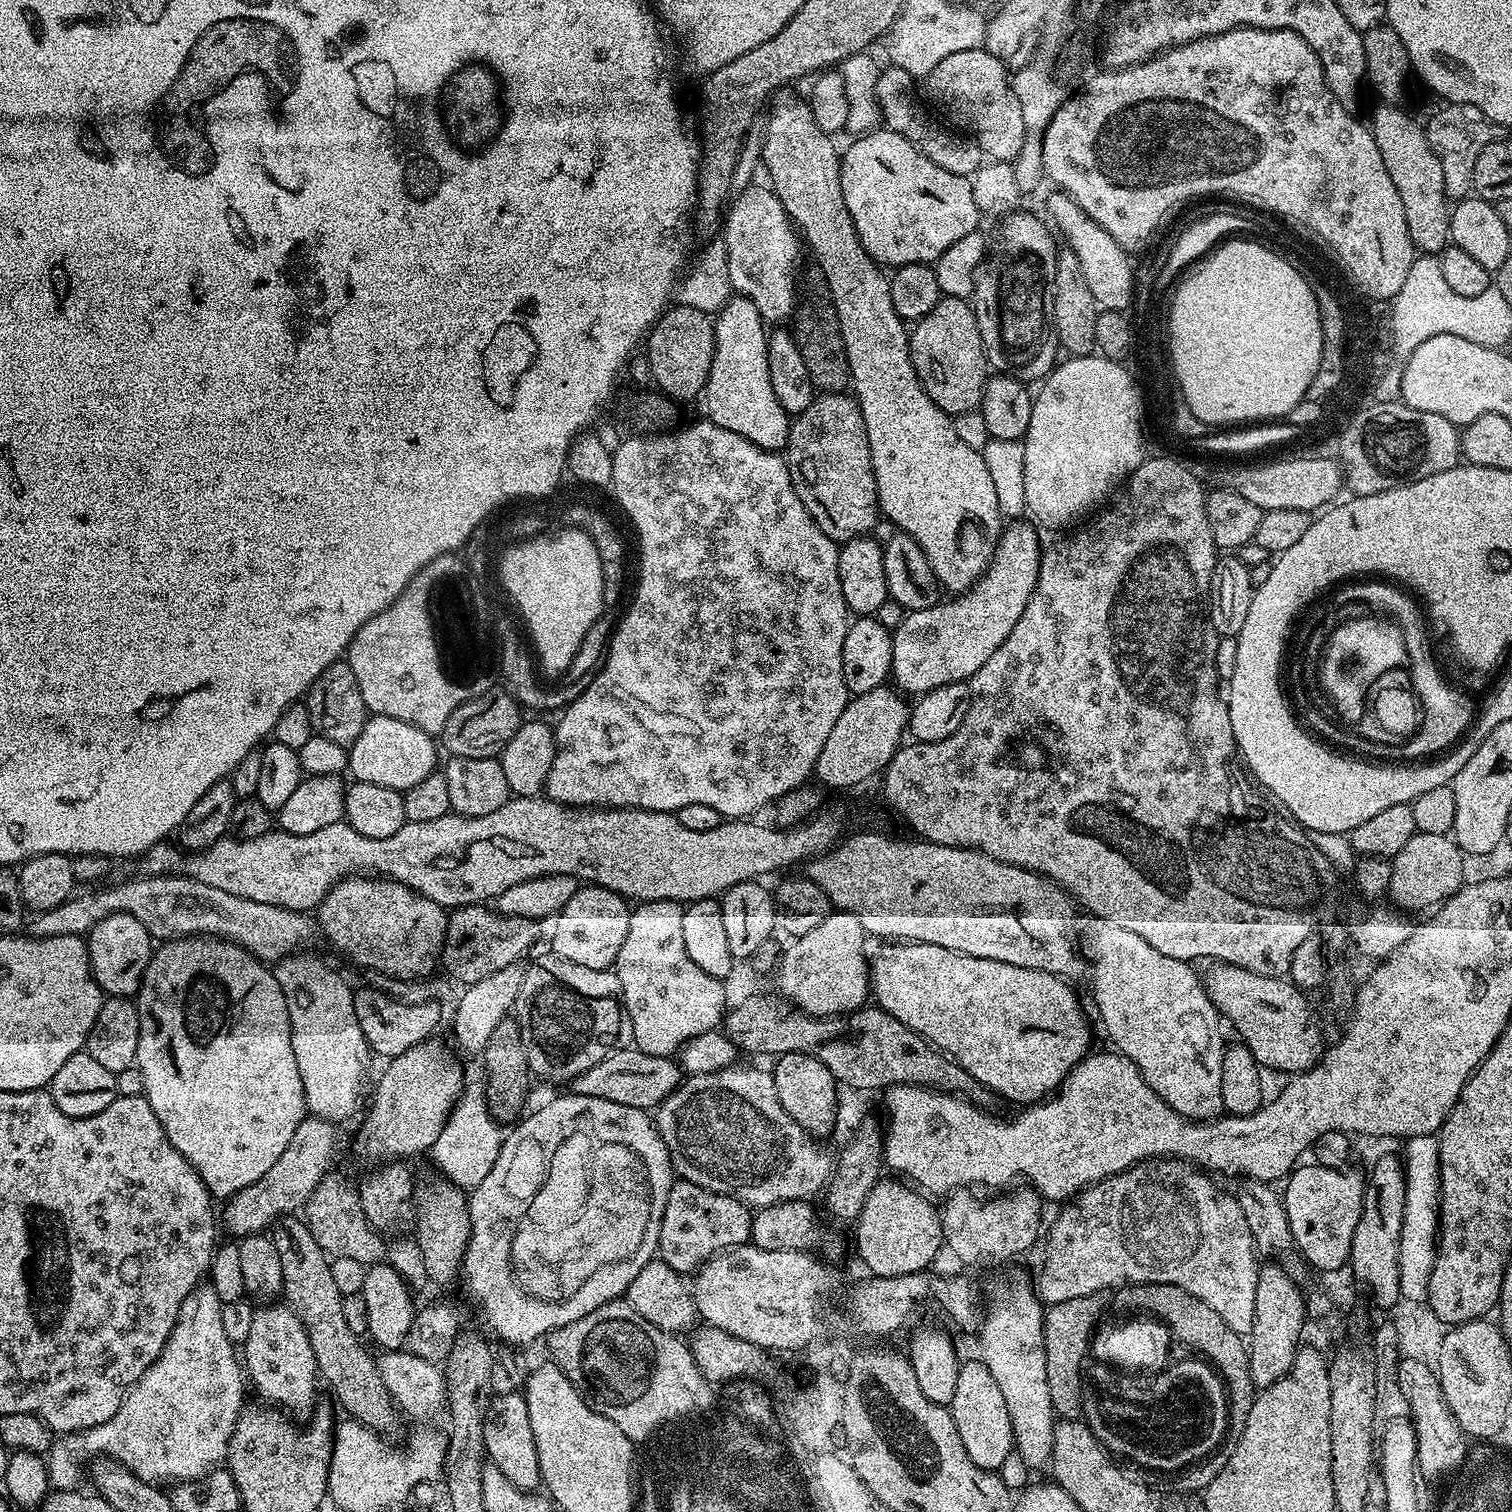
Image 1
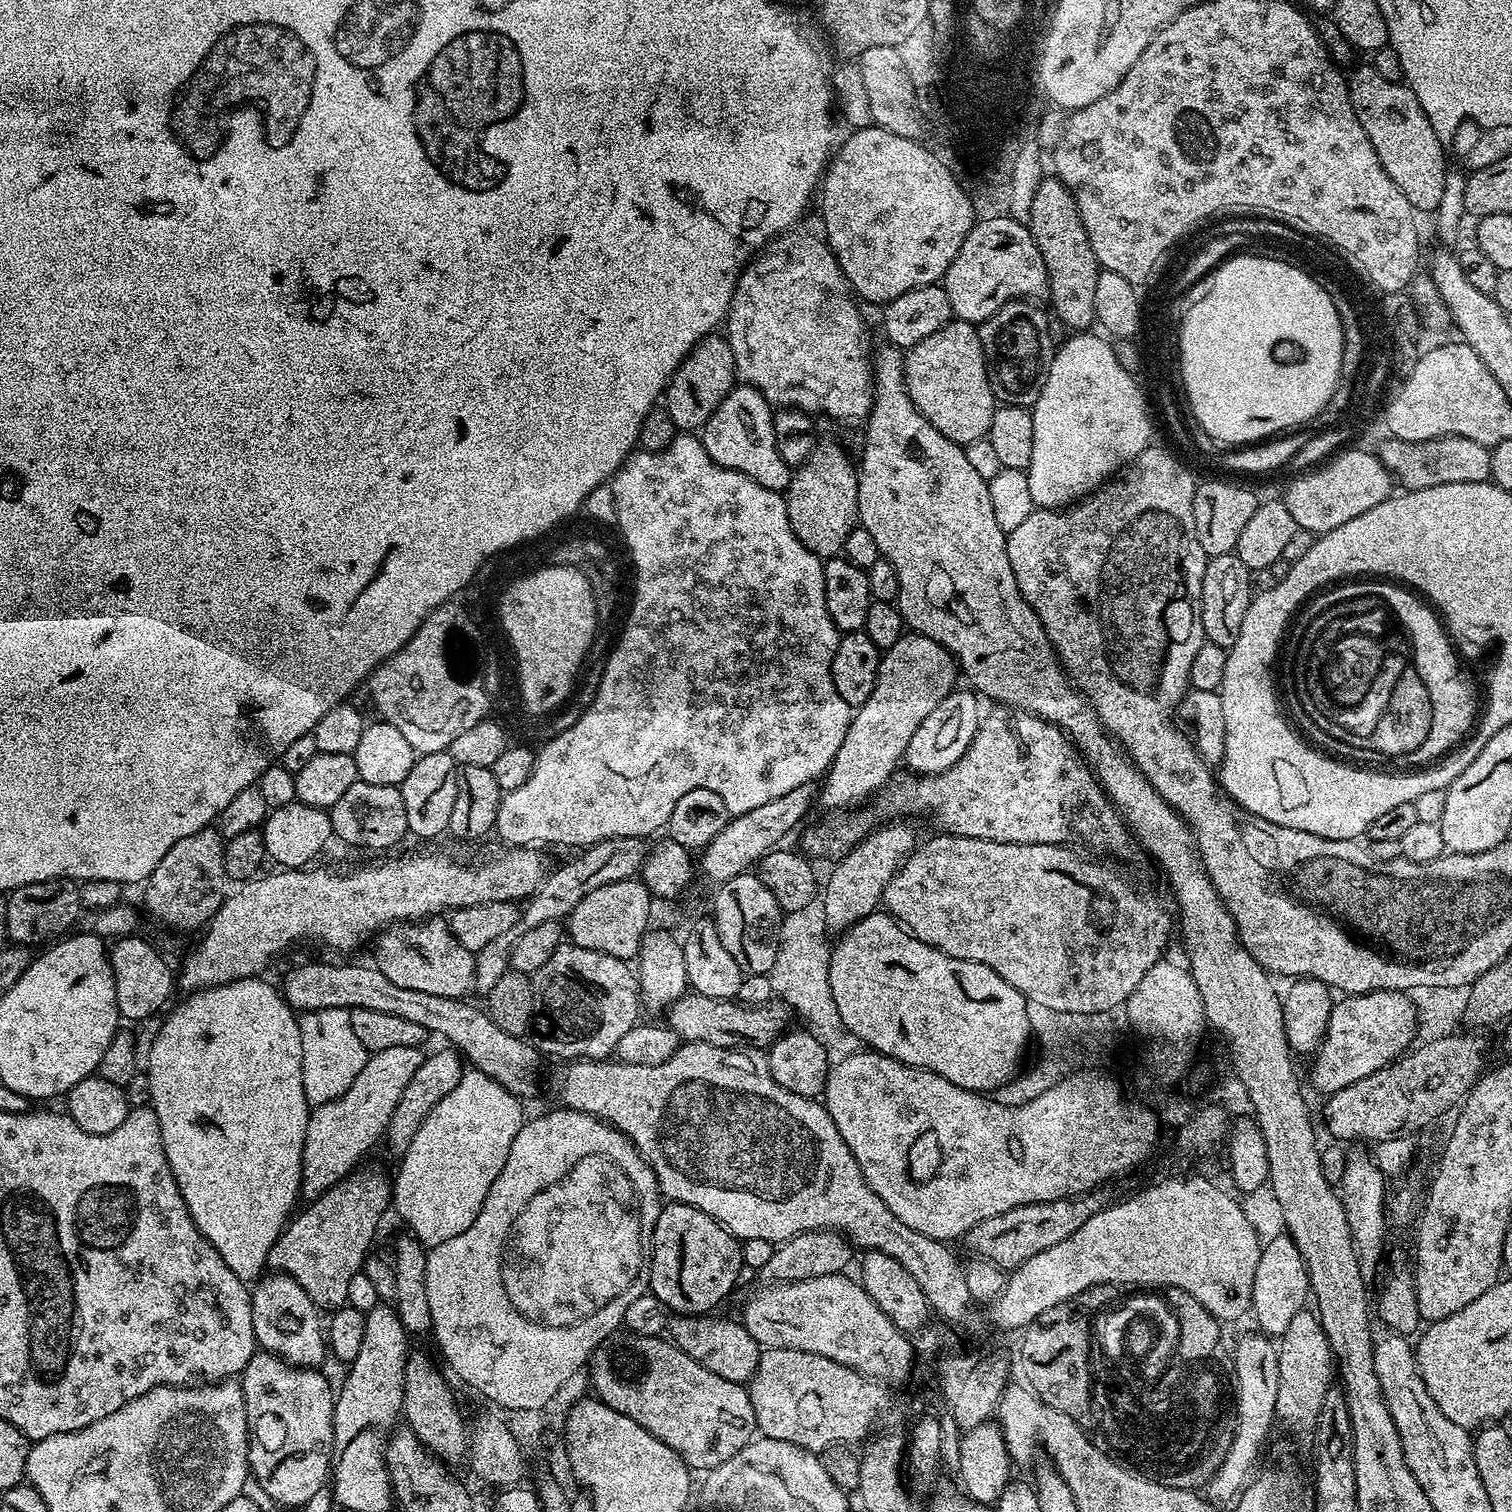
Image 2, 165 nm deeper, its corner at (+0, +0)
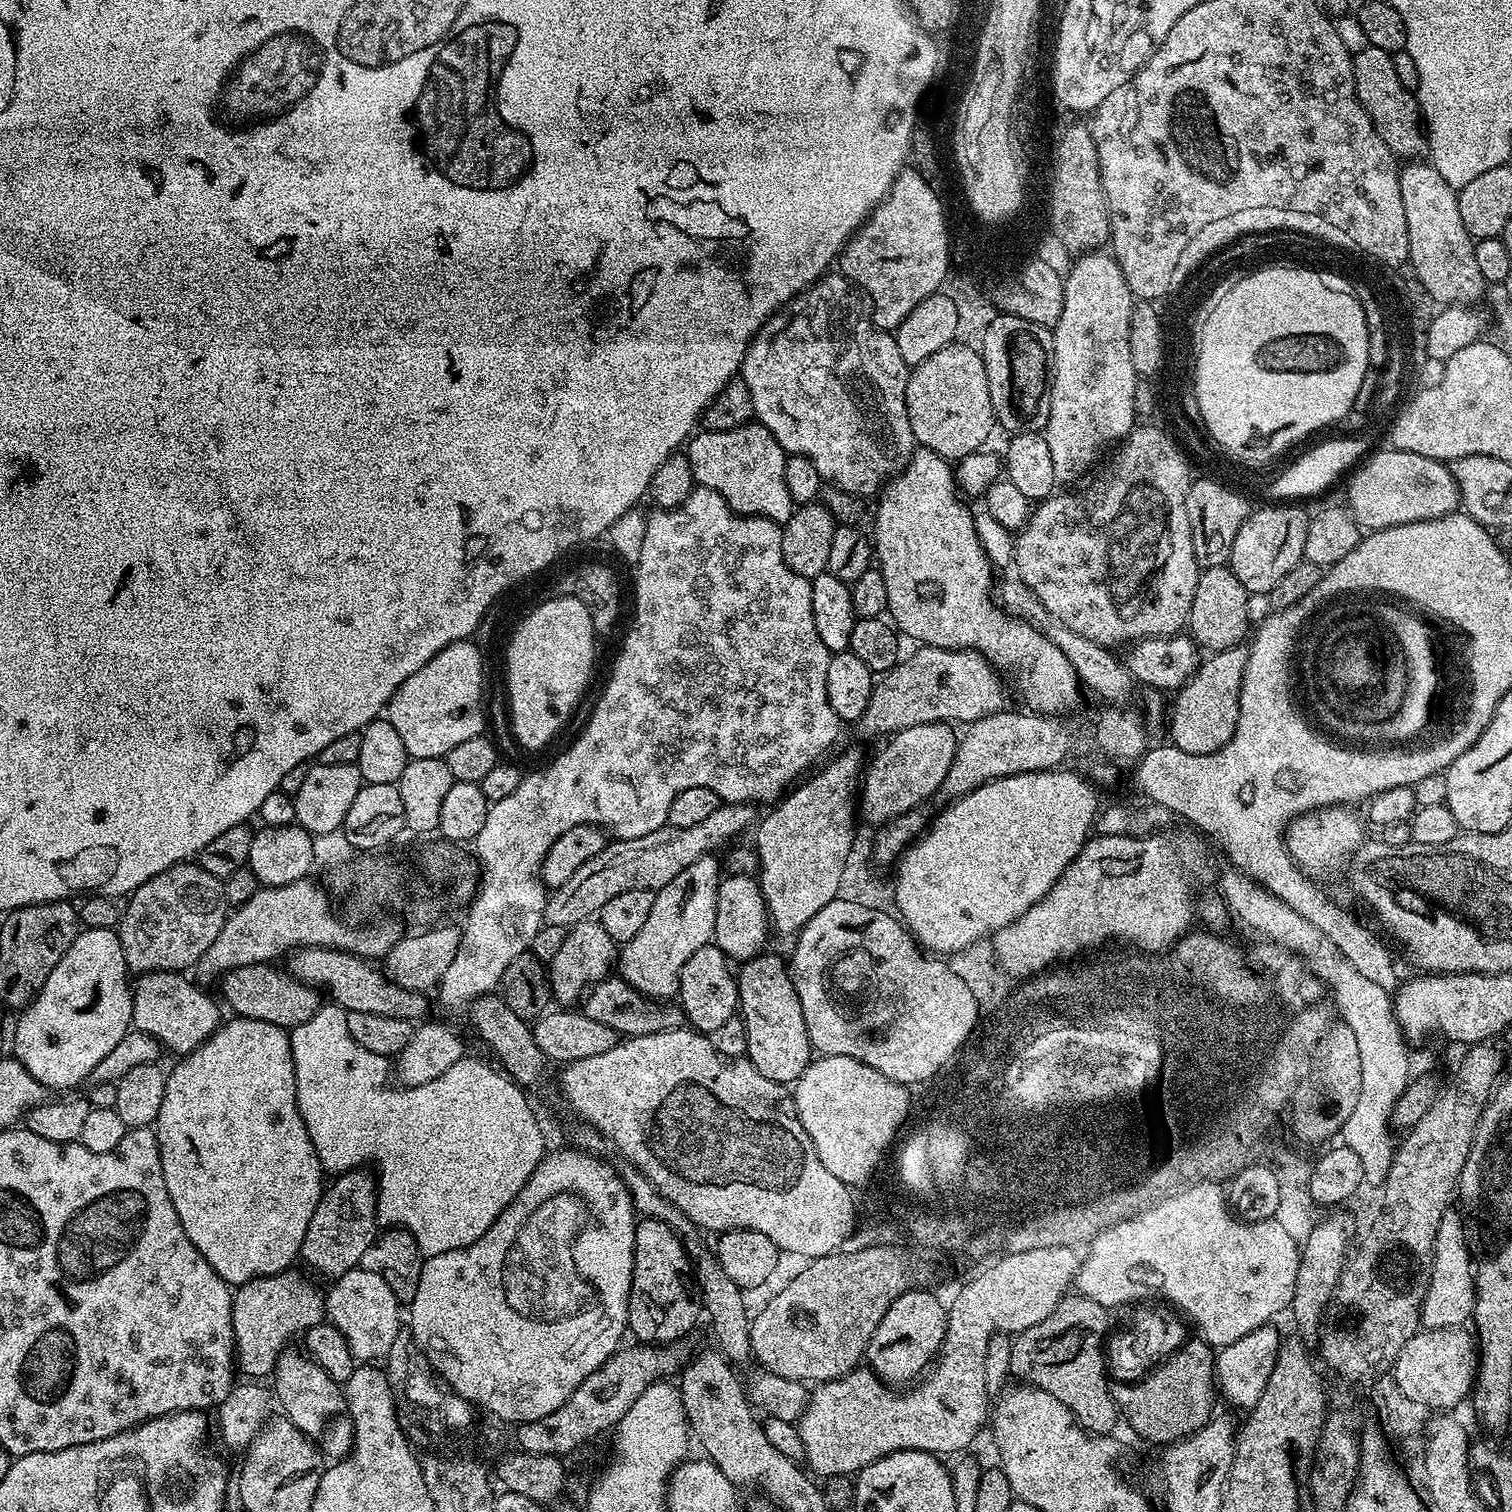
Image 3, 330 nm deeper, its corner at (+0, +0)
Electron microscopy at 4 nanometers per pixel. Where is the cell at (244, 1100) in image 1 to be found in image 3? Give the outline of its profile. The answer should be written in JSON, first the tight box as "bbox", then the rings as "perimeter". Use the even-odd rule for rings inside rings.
{"bbox":[154,1016,326,1286],"perimeter":[[[245,1016],[231,1019],[225,1019],[216,1029],[216,1033],[201,1048],[195,1048],[187,1056],[177,1059],[172,1072],[170,1068],[167,1073],[166,1094],[162,1094],[162,1110],[158,1110],[154,1131],[162,1158],[162,1178],[166,1178],[166,1190],[170,1193],[170,1202],[174,1202],[174,1210],[178,1210],[178,1222],[182,1222],[182,1230],[186,1230],[186,1238],[194,1242],[202,1258],[206,1258],[206,1262],[214,1266],[214,1270],[229,1286],[239,1286],[254,1278],[289,1271],[295,1265],[292,1263],[297,1263],[300,1247],[306,1238],[308,1223],[310,1218],[314,1218],[320,1193],[326,1187],[326,1180],[323,1180],[326,1173],[320,1166],[320,1159],[314,1150],[314,1142],[310,1142],[308,1131],[302,1122],[302,1114],[298,1110],[296,1071],[289,1033],[270,1022],[258,1022]]]}

